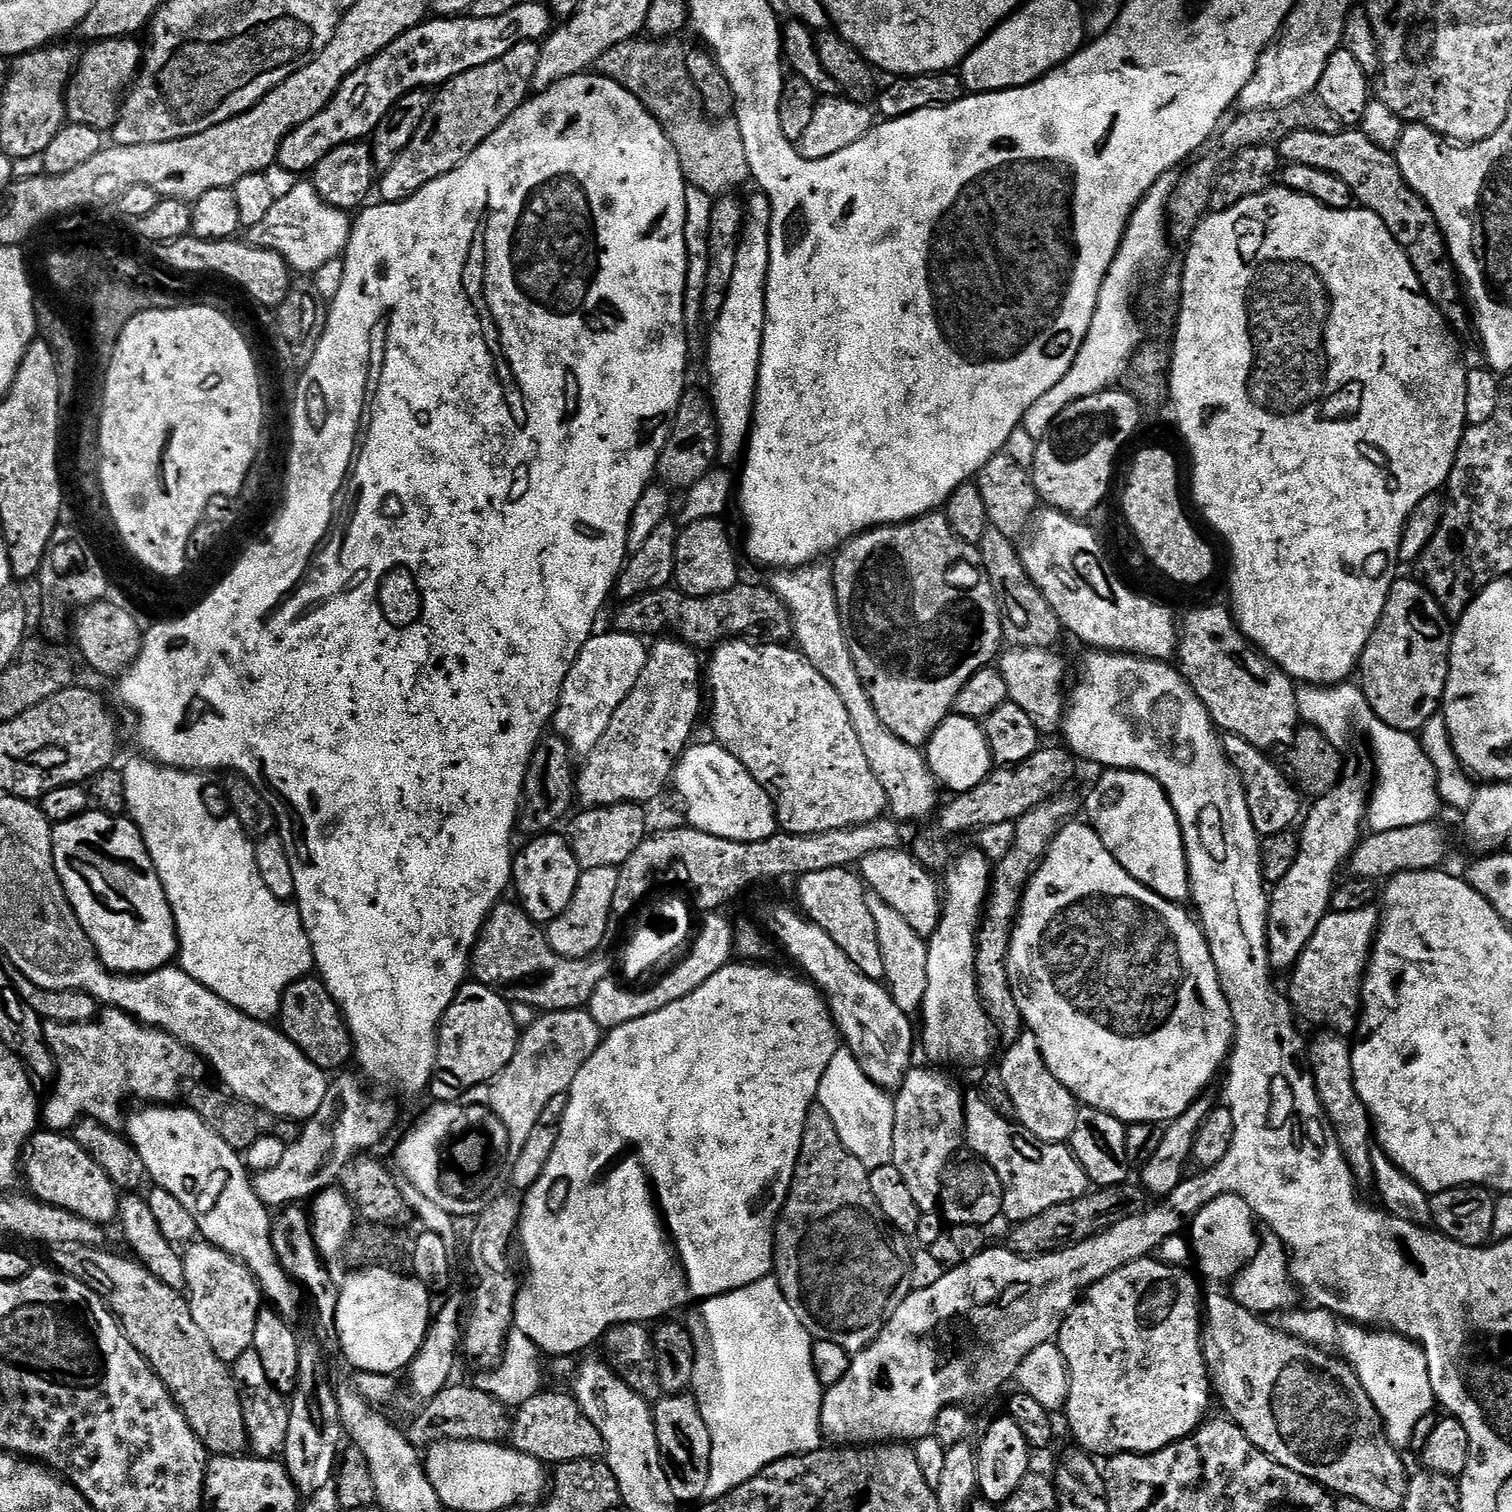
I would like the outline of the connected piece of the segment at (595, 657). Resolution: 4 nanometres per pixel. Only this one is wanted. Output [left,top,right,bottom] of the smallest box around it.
[554,630,649,754]

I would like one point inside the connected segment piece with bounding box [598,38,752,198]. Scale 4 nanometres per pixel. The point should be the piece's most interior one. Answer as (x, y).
(710, 150)

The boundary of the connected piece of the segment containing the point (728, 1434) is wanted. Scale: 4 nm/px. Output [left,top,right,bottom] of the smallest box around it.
[690,1274,824,1501]

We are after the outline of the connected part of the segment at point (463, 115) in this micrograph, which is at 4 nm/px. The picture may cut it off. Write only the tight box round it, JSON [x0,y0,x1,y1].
[379,40,540,204]

